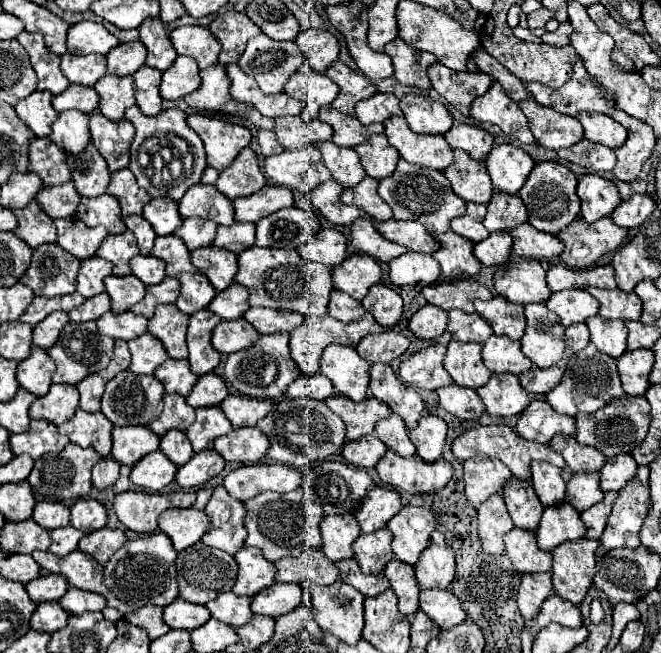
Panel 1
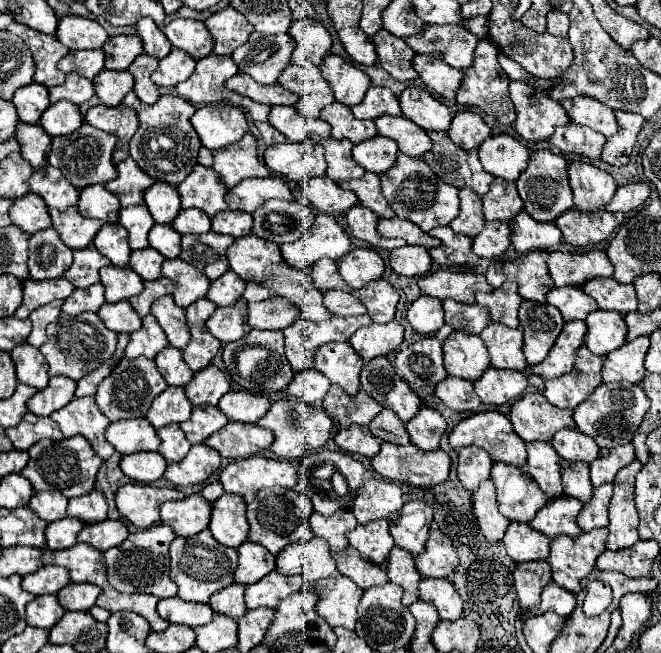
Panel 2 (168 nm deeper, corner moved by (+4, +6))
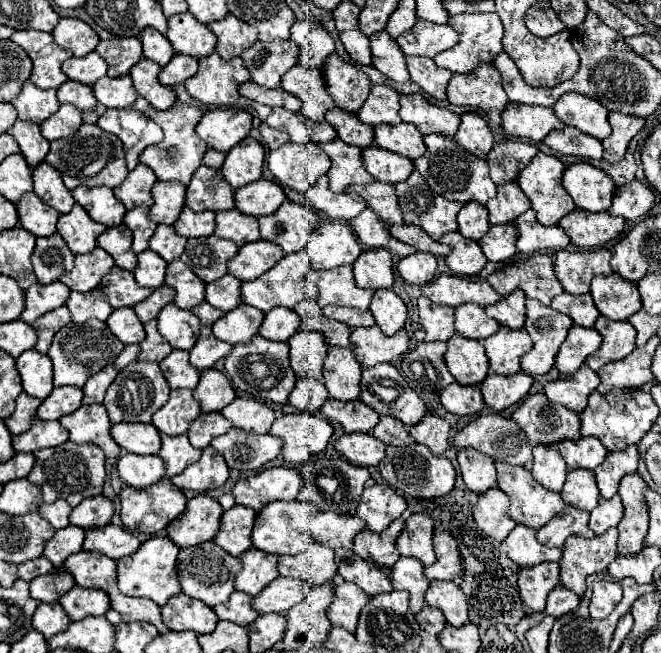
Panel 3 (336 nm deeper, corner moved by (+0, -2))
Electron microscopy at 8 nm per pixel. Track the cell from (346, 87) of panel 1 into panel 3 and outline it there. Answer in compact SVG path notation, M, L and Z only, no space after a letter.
M333 52L323 66L325 84L335 104L347 112L357 112L371 90L371 80L357 66L347 64L337 52Z

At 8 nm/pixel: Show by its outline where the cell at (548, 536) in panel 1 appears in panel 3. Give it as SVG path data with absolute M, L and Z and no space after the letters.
M567 508L565 512L559 512L559 516L551 518L543 528L537 530L537 540L545 546L563 548L563 542L569 536L593 538L595 534L589 530L587 522L589 522L589 512L577 510L577 508Z

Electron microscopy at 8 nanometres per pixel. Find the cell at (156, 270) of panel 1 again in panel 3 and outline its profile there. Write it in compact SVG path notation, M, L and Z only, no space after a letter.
M145 250L137 254L135 280L147 288L159 288L165 282L165 268L167 262L161 256L157 256L153 250Z

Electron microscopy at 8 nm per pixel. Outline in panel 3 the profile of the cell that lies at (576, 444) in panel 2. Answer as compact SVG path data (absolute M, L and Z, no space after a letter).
M579 438L577 442L563 440L555 444L555 448L567 462L569 470L577 470L577 468L595 470L599 464L603 464L607 456L605 446L597 438Z

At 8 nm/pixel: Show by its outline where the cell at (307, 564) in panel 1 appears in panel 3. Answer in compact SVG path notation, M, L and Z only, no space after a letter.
M311 544L295 556L281 556L279 574L303 580L307 586L327 584L337 574L335 552L323 544Z

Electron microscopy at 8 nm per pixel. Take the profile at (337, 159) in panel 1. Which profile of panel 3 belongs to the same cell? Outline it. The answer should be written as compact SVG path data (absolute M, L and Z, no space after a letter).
M335 138L333 142L321 144L325 154L331 158L331 168L327 172L329 186L333 192L343 192L351 184L369 184L371 176L361 164L361 148L349 146Z

